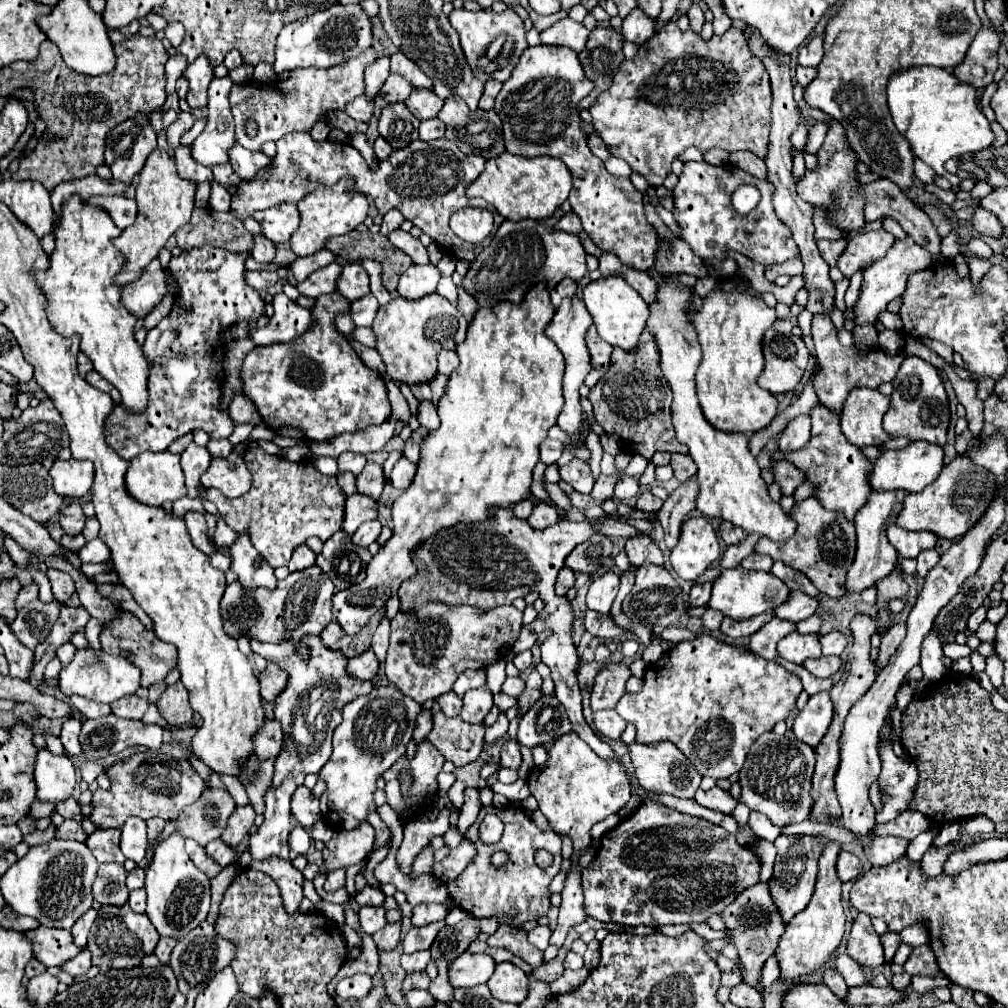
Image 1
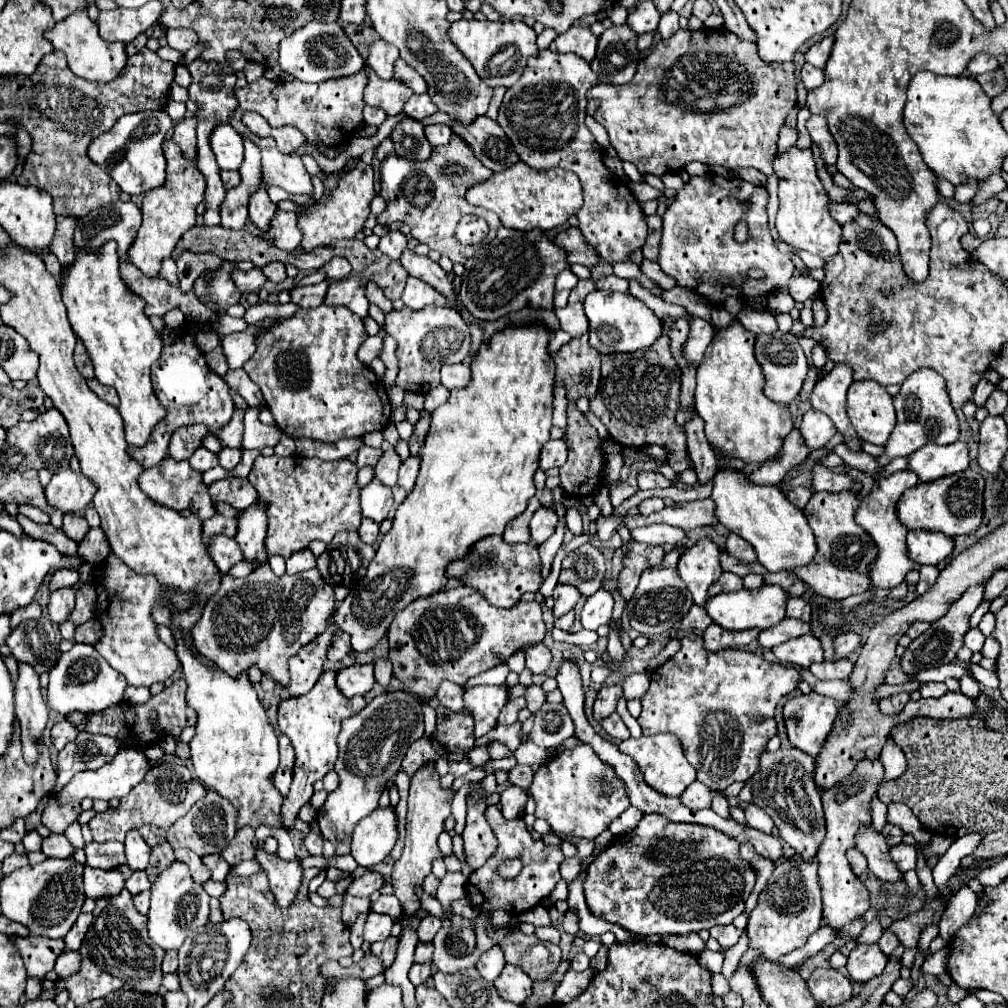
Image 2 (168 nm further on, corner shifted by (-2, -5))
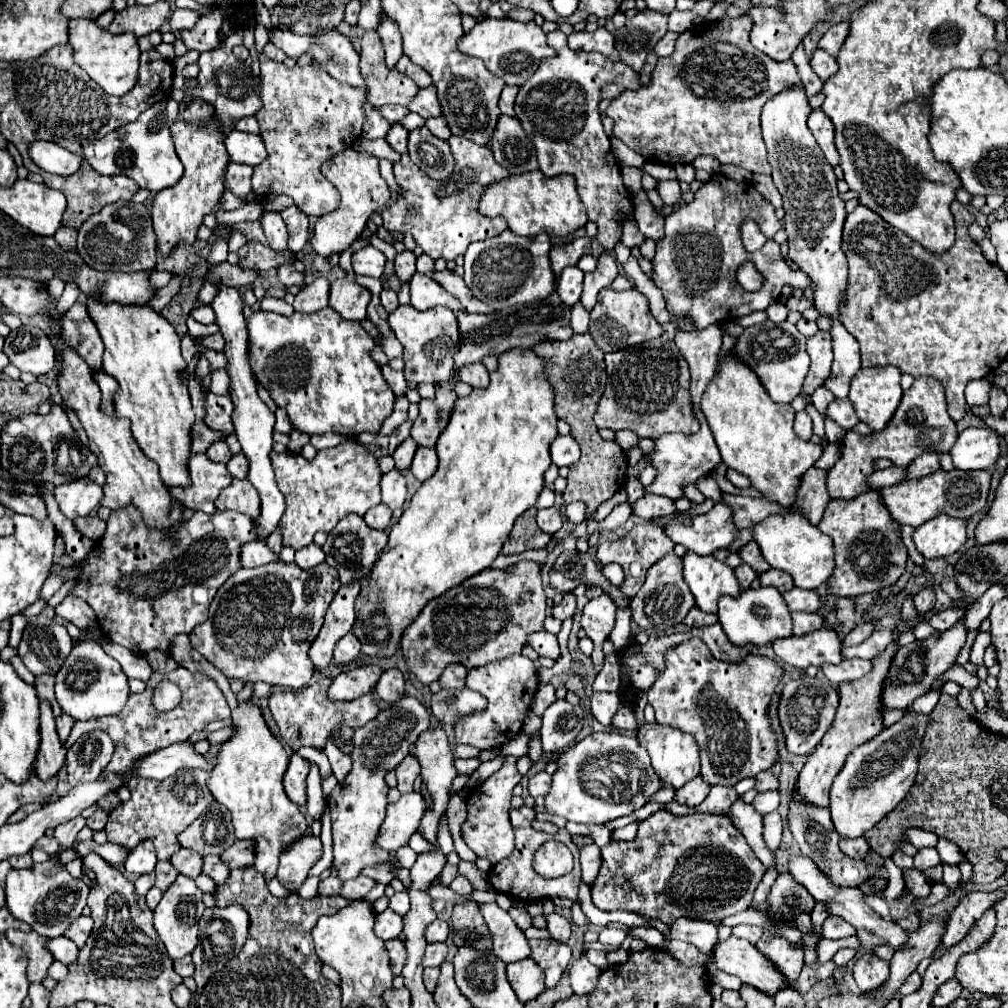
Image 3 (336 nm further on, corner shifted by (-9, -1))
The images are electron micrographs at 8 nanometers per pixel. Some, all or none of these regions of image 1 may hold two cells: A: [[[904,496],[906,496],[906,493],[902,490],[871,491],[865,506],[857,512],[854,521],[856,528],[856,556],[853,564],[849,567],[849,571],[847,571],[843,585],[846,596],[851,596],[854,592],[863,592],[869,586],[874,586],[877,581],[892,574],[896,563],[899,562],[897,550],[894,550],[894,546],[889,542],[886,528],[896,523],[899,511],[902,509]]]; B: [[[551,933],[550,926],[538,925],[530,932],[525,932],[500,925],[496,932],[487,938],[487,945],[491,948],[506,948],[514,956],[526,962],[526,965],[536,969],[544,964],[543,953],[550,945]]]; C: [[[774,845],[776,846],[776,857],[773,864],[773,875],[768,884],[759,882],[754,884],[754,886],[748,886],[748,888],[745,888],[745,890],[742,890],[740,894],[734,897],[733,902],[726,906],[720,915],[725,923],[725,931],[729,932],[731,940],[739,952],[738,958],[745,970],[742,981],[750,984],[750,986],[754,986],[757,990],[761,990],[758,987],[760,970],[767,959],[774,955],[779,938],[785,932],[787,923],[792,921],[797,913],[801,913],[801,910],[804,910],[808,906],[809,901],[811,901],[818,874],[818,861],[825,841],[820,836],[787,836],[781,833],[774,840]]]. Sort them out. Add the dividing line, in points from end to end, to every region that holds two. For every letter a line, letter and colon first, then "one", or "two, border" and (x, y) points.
A: one
B: two, border (528, 932), (527, 940), (542, 953)
C: two, border (768, 884), (773, 903), (786, 923)

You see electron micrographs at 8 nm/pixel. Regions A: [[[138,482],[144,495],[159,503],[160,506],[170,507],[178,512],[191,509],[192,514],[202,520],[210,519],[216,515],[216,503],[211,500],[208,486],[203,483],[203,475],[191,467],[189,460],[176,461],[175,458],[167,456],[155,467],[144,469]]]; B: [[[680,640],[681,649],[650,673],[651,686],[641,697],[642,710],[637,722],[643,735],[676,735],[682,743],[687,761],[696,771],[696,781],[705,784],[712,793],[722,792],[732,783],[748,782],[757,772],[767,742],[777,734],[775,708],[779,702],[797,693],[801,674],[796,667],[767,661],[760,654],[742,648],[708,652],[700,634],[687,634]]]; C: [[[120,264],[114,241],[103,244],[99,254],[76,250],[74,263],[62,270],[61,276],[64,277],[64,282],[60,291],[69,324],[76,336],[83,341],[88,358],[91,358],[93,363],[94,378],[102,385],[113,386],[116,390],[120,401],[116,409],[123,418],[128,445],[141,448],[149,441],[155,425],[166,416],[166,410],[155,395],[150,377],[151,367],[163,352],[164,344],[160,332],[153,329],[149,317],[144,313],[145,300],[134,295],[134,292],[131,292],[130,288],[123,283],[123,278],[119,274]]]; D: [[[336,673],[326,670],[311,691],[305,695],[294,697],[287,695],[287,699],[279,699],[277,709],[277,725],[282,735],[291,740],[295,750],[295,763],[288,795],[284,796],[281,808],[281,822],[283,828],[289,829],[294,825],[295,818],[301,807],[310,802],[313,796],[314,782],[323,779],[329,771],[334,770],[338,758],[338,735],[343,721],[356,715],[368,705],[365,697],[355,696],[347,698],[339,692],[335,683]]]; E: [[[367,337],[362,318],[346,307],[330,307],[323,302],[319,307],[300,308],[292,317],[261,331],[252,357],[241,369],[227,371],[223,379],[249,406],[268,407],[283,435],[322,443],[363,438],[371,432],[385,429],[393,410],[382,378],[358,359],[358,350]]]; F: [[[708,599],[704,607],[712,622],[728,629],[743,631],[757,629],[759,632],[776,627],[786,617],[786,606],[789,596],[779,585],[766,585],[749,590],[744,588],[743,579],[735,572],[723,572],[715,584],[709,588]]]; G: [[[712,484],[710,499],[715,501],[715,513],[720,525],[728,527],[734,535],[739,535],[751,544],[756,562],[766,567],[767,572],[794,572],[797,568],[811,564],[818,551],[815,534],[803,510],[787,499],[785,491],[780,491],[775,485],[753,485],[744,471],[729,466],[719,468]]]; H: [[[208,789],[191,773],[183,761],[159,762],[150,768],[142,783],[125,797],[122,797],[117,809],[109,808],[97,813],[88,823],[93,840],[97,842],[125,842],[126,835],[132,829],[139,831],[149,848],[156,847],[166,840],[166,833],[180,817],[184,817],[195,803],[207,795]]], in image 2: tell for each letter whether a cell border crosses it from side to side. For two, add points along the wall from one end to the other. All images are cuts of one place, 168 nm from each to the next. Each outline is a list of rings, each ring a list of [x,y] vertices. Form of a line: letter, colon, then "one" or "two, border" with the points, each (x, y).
A: one
B: one
C: one
D: one
E: two, border (242, 367), (260, 390), (264, 405)
F: two, border (743, 588), (731, 592), (720, 592), (710, 598)
G: one
H: one

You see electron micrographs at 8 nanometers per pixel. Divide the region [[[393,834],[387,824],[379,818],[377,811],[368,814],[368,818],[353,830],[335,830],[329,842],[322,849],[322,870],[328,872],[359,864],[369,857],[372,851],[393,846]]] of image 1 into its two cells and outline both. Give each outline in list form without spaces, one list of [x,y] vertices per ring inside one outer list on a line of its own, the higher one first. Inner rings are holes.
[[[373,811],[373,813],[368,814],[368,818],[366,819],[375,831],[376,841],[374,841],[373,849],[377,850],[377,848],[381,848],[382,846],[387,846],[387,848],[391,848],[393,846],[393,834],[391,834],[391,830],[387,827],[387,824],[379,818],[379,814],[377,811]]]
[[[367,820],[353,830],[335,830],[329,842],[322,849],[322,870],[328,872],[359,864],[372,853],[376,841],[373,826]]]

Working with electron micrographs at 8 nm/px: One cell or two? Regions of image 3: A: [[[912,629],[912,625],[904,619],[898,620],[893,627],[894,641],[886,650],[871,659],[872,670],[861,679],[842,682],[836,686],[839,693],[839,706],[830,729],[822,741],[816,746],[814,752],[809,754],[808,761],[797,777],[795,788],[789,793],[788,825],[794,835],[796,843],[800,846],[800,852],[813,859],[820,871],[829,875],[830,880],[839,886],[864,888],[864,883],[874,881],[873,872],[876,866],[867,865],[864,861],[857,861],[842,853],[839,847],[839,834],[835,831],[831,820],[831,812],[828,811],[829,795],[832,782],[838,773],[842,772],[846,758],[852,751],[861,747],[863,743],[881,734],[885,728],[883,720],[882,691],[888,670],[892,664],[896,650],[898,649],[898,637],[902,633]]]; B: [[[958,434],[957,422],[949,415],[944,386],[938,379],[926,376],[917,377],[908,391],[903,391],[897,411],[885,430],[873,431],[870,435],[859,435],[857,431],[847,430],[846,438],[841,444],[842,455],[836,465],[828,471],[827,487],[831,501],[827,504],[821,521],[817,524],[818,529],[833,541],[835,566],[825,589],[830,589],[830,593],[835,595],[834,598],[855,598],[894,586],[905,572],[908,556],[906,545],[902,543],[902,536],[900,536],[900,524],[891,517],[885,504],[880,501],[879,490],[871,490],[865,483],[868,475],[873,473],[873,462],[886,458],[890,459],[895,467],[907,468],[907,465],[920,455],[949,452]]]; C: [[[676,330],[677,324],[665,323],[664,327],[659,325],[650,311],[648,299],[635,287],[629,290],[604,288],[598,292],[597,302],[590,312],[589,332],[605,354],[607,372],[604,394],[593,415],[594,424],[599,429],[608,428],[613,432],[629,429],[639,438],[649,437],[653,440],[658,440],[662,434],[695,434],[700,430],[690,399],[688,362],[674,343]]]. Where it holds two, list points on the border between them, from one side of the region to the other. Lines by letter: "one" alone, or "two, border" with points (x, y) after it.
A: two, border (796, 787), (797, 792), (803, 799), (827, 807)
B: two, border (870, 490), (860, 491), (850, 498), (831, 499)
C: two, border (664, 327), (662, 333), (655, 338), (604, 353)

